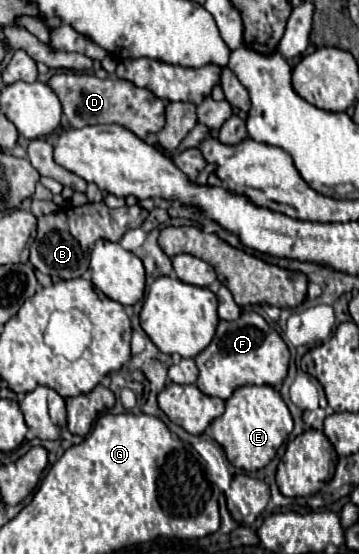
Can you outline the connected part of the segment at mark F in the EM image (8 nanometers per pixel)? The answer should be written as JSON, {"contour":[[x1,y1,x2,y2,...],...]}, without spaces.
{"contour":[[254,311,242,313,238,321,220,321,212,343,194,357,200,377,198,389,210,397,228,399,238,387,244,385,280,385,288,375,290,351,284,339,272,329,264,317]]}

